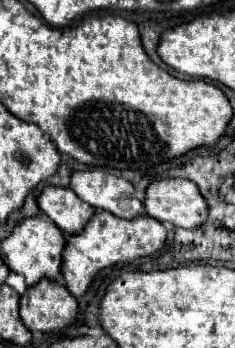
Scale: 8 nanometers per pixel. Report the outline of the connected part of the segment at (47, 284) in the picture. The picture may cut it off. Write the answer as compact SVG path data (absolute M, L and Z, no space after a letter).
M41 278L21 296L19 316L29 330L53 332L69 326L77 316L77 300L61 280Z

